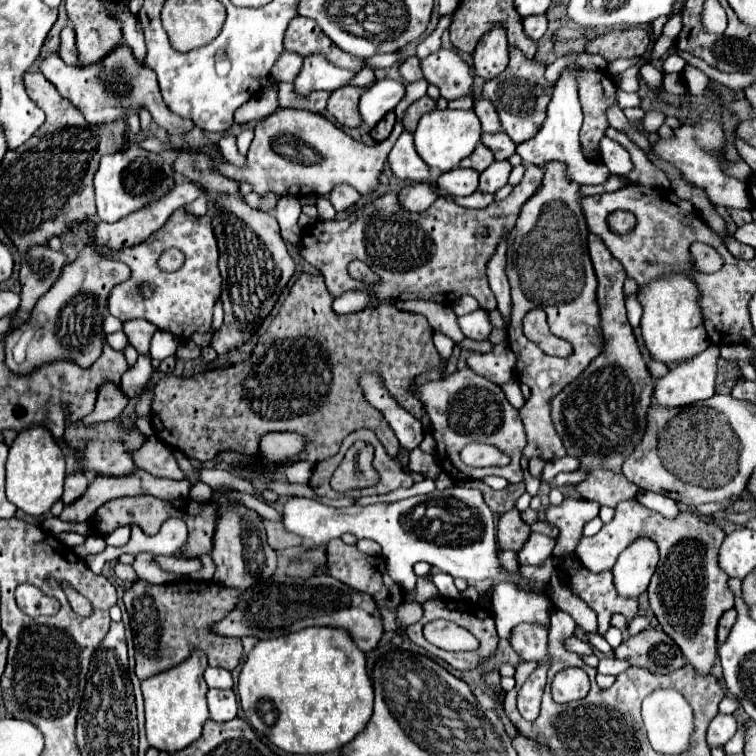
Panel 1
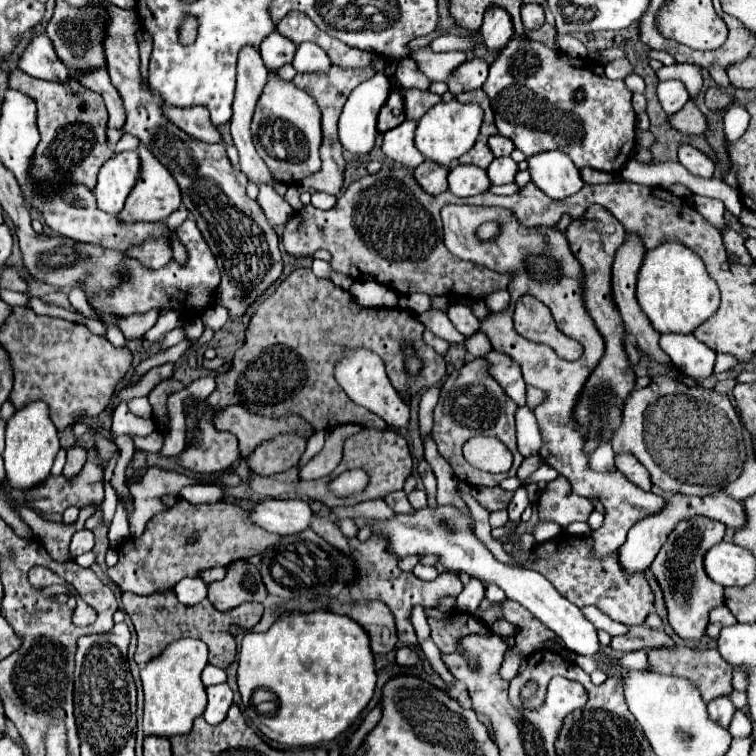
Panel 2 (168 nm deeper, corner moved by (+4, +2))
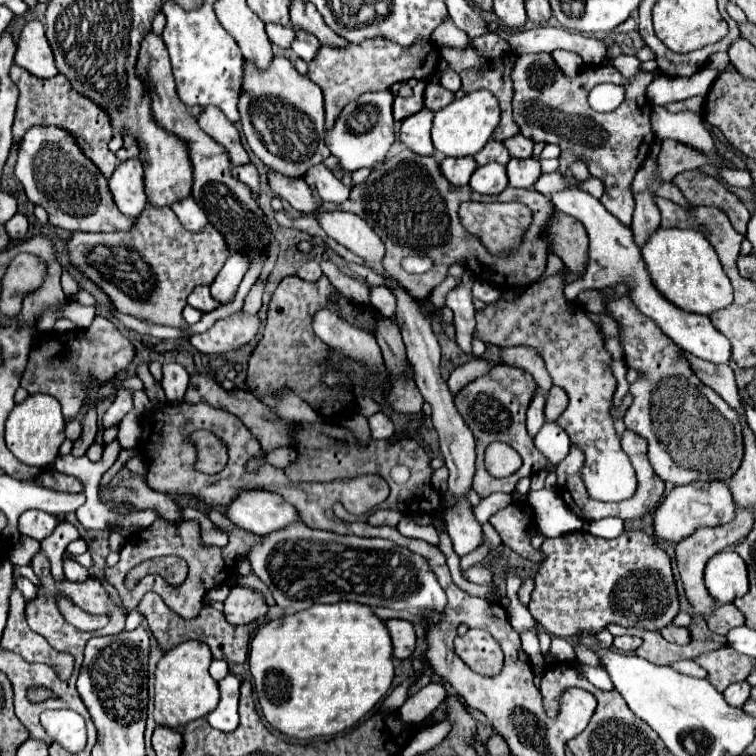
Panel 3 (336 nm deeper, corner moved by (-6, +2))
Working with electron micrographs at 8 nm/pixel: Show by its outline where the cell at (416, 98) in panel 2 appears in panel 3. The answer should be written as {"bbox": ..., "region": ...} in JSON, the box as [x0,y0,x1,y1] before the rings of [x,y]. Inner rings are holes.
{"bbox":[424,84,454,112],"region":[[[428,84],[424,90],[424,108],[432,112],[438,112],[440,108],[448,106],[452,100],[454,100],[454,94],[440,84]]]}

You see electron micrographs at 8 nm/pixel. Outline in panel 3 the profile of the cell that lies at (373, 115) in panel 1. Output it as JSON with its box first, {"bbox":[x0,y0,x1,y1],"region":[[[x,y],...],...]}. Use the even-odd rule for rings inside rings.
{"bbox":[326,92,394,170],"region":[[[366,92],[358,100],[350,102],[344,110],[330,134],[326,134],[326,144],[334,156],[340,160],[340,168],[344,170],[360,170],[372,168],[376,162],[382,162],[386,152],[394,142],[394,118],[392,118],[392,92]]]}

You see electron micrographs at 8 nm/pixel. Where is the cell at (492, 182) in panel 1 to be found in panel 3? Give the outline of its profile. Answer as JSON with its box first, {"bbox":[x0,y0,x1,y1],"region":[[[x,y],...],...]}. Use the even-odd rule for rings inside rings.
{"bbox":[506,158,540,188],"region":[[[512,158],[506,164],[506,170],[508,170],[510,186],[514,186],[514,188],[530,188],[540,176],[540,162],[534,160],[534,158],[526,158],[526,160]]]}

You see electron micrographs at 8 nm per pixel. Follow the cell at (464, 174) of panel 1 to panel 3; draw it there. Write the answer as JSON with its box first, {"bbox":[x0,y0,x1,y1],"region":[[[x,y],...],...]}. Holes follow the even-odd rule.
{"bbox":[468,162,508,194],"region":[[[494,162],[486,166],[478,166],[468,184],[478,194],[500,194],[508,186],[506,168]]]}

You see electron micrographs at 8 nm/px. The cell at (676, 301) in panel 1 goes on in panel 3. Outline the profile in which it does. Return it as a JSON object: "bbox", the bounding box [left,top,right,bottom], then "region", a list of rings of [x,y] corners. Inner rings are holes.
{"bbox":[642,230,732,314],"region":[[[658,230],[642,248],[642,258],[656,290],[674,306],[692,314],[706,314],[728,308],[732,302],[732,284],[722,270],[722,264],[712,244],[696,230]]]}

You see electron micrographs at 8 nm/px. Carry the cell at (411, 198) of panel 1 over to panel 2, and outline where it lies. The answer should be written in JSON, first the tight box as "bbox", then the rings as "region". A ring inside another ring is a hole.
{"bbox":[414,160,450,196],"region":[[[424,160],[418,168],[414,168],[414,178],[428,194],[436,196],[448,190],[448,172],[450,172],[450,166],[440,166],[436,162]]]}

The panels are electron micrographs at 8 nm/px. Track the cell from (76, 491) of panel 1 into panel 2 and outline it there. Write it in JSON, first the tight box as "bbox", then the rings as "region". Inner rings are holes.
{"bbox":[64,446,86,478],"region":[[[72,446],[72,448],[68,448],[68,458],[66,458],[66,466],[64,466],[64,476],[68,476],[68,478],[76,476],[76,474],[82,470],[84,462],[86,462],[86,450],[84,450],[82,446]]]}

